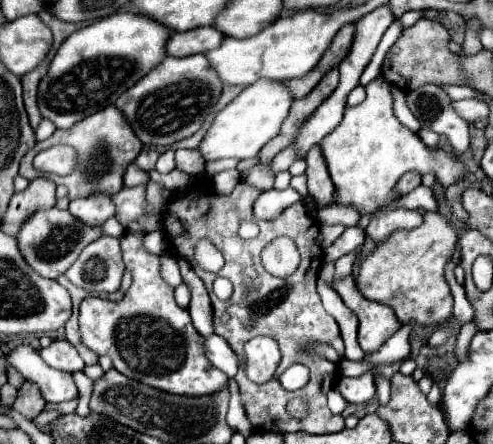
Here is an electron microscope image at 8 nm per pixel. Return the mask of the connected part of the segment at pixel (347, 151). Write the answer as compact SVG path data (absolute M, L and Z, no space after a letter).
M377 77L365 90L365 101L346 107L341 123L319 143L339 205L353 207L361 215L369 215L373 209L389 205L402 197L395 191L396 183L403 173L413 169L421 175L433 173L443 185L451 185L457 177L463 177L463 165L457 159L441 149L431 153L427 145L421 143L417 133L411 133L397 121L393 113L391 83L387 79Z

